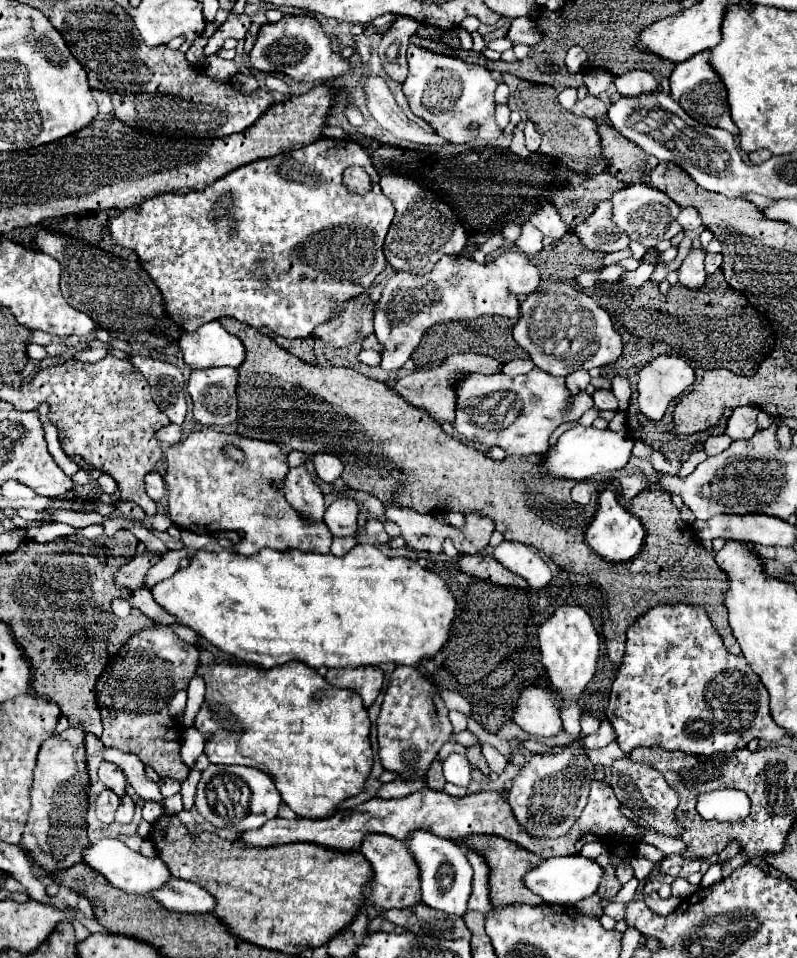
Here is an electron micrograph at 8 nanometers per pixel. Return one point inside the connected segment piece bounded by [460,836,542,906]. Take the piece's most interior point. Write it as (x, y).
(508, 862)

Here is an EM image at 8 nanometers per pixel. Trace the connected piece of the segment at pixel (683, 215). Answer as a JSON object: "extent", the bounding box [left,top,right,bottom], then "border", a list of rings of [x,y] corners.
{"extent":[678,208,702,232],"border":[[[684,208],[678,216],[678,224],[686,230],[686,232],[692,232],[696,230],[698,226],[702,226],[702,220],[700,220],[700,214],[696,212],[696,208]]]}

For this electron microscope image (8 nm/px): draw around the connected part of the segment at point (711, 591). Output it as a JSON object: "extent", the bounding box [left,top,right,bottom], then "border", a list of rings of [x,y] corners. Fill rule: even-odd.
{"extent":[236,322,740,664],"border":[[[236,322],[236,336],[242,338],[242,342],[244,342],[244,346],[246,346],[246,360],[244,360],[242,366],[238,368],[240,378],[238,378],[238,420],[236,420],[238,426],[236,426],[236,434],[246,436],[246,438],[258,438],[258,440],[266,440],[266,442],[284,444],[284,446],[290,446],[290,448],[294,448],[294,450],[302,450],[302,452],[306,452],[306,454],[318,454],[318,452],[336,454],[336,456],[344,462],[344,466],[346,466],[346,468],[344,468],[344,482],[346,482],[350,488],[354,488],[354,490],[364,490],[364,492],[368,492],[368,494],[380,498],[382,502],[384,502],[384,498],[386,498],[388,502],[396,502],[398,506],[410,508],[410,510],[420,512],[420,514],[428,514],[428,512],[434,512],[434,510],[440,510],[440,512],[454,510],[454,512],[462,512],[462,514],[464,514],[464,512],[472,512],[472,510],[482,512],[482,514],[490,516],[490,518],[496,522],[496,530],[500,530],[506,540],[522,542],[522,544],[528,544],[528,546],[534,546],[534,548],[542,550],[556,566],[560,566],[560,568],[566,570],[566,572],[590,576],[590,578],[596,580],[596,582],[606,590],[606,594],[608,594],[610,620],[604,624],[604,638],[606,638],[606,646],[608,646],[608,656],[610,656],[610,660],[612,660],[614,664],[620,664],[620,662],[622,662],[628,626],[630,626],[634,620],[638,620],[638,618],[640,618],[646,610],[650,610],[652,606],[656,606],[656,604],[676,604],[676,602],[698,604],[698,606],[706,608],[706,614],[710,616],[712,624],[716,626],[718,634],[722,636],[724,646],[730,650],[730,654],[740,654],[740,646],[738,646],[738,642],[736,642],[734,636],[732,636],[732,630],[730,630],[730,626],[728,626],[726,606],[724,606],[724,592],[726,592],[726,588],[728,588],[728,586],[726,586],[726,584],[728,584],[726,574],[718,568],[718,564],[716,564],[716,560],[714,560],[714,554],[696,542],[694,530],[680,518],[680,512],[678,512],[678,508],[672,504],[670,494],[662,492],[662,488],[648,488],[650,502],[642,502],[640,498],[634,498],[634,500],[636,500],[636,502],[634,502],[634,514],[636,514],[638,518],[642,518],[642,526],[644,526],[644,530],[646,530],[646,540],[644,540],[642,552],[640,552],[636,558],[628,560],[626,564],[608,562],[608,560],[604,560],[602,556],[596,556],[596,554],[586,546],[586,542],[584,542],[584,522],[590,522],[590,520],[592,520],[592,512],[588,514],[588,512],[586,512],[588,508],[578,506],[576,502],[572,502],[570,490],[572,490],[574,482],[572,482],[572,480],[554,480],[554,476],[546,476],[546,478],[544,478],[544,476],[538,476],[538,472],[534,472],[534,464],[538,464],[540,456],[532,456],[532,460],[528,460],[528,458],[518,458],[518,456],[508,456],[506,460],[492,460],[492,458],[488,458],[482,450],[478,450],[476,446],[464,444],[460,438],[448,436],[448,434],[440,428],[440,424],[438,424],[428,412],[424,412],[424,410],[420,410],[420,408],[414,408],[414,406],[412,406],[410,402],[406,402],[400,394],[396,394],[392,388],[388,388],[386,384],[378,382],[378,380],[366,378],[366,376],[362,376],[360,372],[352,370],[352,368],[320,368],[320,366],[302,362],[302,360],[294,358],[290,352],[282,350],[278,344],[274,344],[268,336],[262,336],[256,328],[246,326],[246,324],[240,324],[240,322]],[[400,484],[404,484],[404,486],[408,486],[408,488],[404,488],[402,492],[396,492],[396,488],[398,488]]]}

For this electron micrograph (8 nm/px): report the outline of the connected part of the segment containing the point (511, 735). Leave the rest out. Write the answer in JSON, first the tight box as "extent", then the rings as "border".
{"extent":[500,722,530,740],"border":[[[506,722],[502,728],[500,728],[500,740],[528,740],[530,736],[526,732],[522,732],[514,722]]]}

